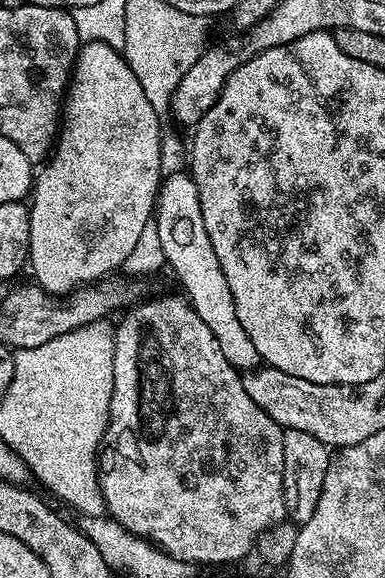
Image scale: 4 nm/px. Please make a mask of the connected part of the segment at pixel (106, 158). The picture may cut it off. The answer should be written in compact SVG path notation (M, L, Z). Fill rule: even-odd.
M83 42L79 46L78 55L74 59L74 69L70 73L70 82L66 88L62 104L60 130L56 146L53 148L48 162L41 168L43 171L39 170L37 172L32 184L32 194L28 199L30 208L30 257L28 267L29 270L34 270L33 282L44 288L50 295L65 297L85 288L87 285L97 283L99 279L113 276L121 268L122 263L128 257L128 253L132 253L136 241L140 241L140 233L144 233L144 229L151 226L156 215L158 189L162 186L164 178L164 172L160 165L160 149L162 148L164 128L162 128L162 123L158 119L161 119L159 111L152 109L152 101L148 101L148 97L144 97L144 89L141 87L140 81L136 81L136 73L132 73L126 56L122 54L121 50L113 48L112 45L97 42Z

